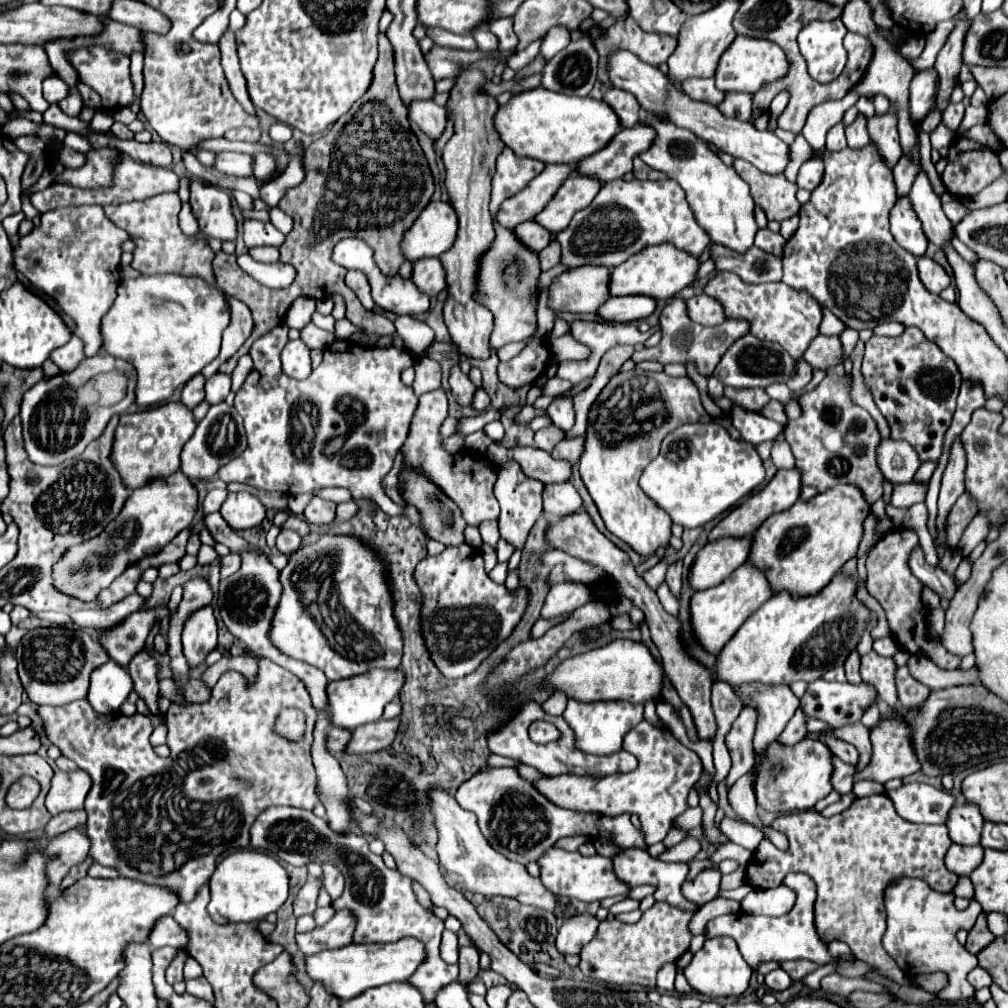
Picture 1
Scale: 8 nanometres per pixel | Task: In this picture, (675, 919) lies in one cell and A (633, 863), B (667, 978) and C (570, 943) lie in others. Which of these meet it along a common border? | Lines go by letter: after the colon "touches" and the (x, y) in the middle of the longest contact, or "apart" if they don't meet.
A: touches (675, 906)
B: touches (658, 971)
C: touches (591, 938)

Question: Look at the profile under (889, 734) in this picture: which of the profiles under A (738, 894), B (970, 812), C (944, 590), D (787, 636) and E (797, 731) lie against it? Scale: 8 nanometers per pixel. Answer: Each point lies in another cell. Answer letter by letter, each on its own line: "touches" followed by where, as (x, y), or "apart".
A: apart
B: apart
C: apart
D: apart
E: apart

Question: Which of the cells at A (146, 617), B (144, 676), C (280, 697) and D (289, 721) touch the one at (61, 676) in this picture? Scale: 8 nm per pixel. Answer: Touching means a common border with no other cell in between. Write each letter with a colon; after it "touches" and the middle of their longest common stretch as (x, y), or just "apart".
A: touches (103, 647)
B: apart
C: touches (61, 705)
D: apart

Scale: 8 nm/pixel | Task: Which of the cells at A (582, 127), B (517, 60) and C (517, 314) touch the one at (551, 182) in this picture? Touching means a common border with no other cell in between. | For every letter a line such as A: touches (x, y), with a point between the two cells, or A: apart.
A: touches (560, 163)
B: apart
C: touches (502, 225)

